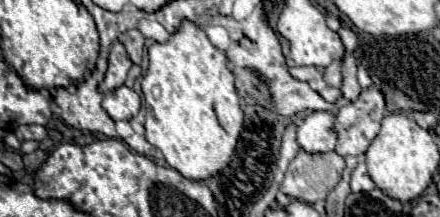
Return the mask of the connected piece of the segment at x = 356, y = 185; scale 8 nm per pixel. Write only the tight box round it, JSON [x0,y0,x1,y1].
[350,161,376,193]

